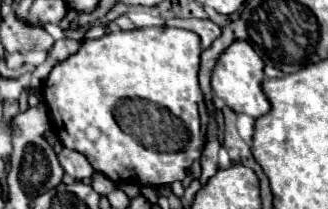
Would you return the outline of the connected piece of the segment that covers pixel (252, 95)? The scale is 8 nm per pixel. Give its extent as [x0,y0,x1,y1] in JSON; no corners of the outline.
[211,41,271,119]

